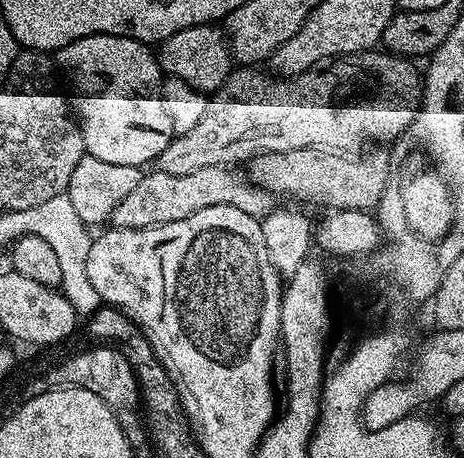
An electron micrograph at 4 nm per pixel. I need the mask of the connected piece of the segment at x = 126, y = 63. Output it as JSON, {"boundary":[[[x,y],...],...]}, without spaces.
{"boundary":[[[84,36],[75,42],[71,42],[67,46],[58,48],[55,53],[55,64],[58,69],[65,71],[67,79],[73,83],[73,96],[71,100],[72,107],[75,109],[76,119],[81,126],[81,133],[83,134],[83,142],[85,143],[85,151],[88,155],[100,158],[102,162],[115,162],[118,166],[135,166],[141,168],[142,166],[149,166],[156,161],[159,154],[163,154],[163,150],[167,150],[167,146],[174,138],[174,130],[171,126],[171,114],[169,113],[169,105],[166,97],[161,97],[161,92],[157,87],[163,81],[163,73],[156,55],[151,53],[150,45],[142,44],[140,40],[132,40],[130,36]]]}

